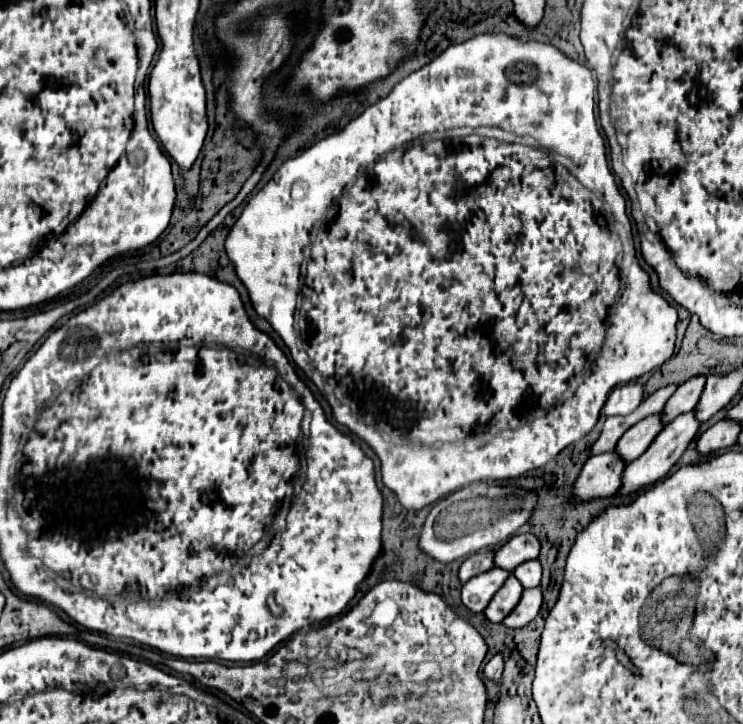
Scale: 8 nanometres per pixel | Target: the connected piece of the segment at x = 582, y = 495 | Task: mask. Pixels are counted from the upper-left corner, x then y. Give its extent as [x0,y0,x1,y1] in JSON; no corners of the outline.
[573,452,625,502]

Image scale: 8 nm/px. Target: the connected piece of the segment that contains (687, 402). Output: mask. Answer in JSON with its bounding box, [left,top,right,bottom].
[661,376,705,422]

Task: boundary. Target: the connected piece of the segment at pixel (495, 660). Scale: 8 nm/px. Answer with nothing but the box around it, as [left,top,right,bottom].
[483,654,503,682]

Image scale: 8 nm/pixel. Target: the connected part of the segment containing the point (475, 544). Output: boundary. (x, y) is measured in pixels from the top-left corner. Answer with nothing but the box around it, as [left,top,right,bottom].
[419,482,535,564]

